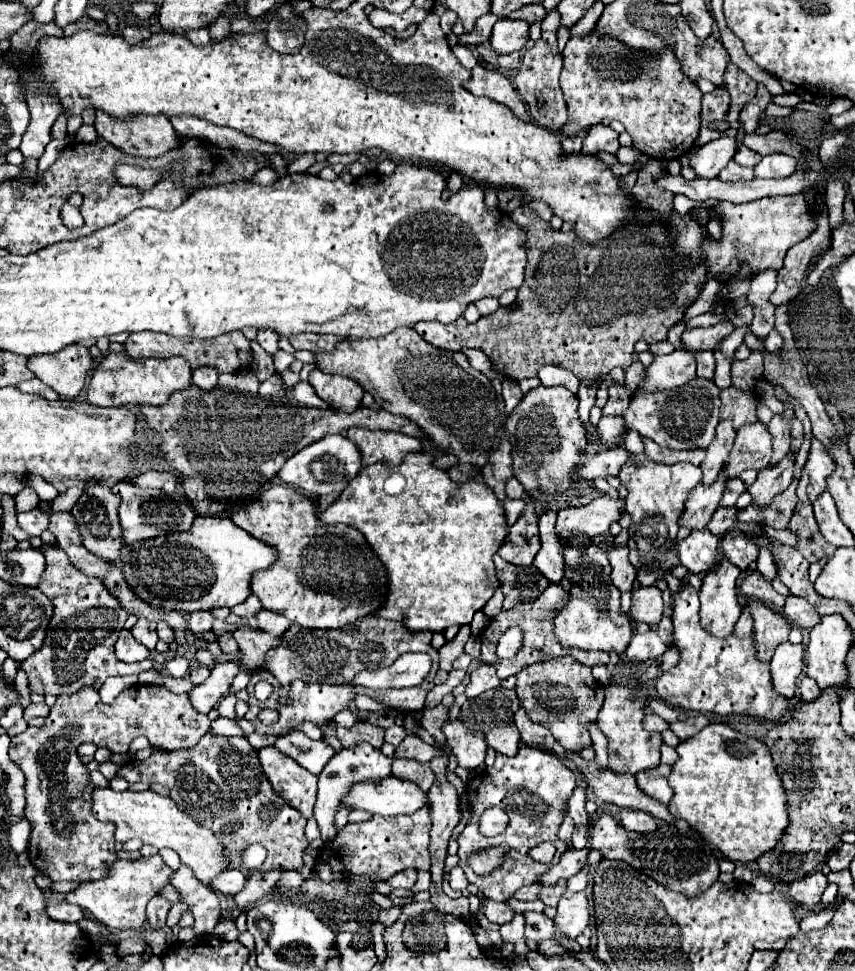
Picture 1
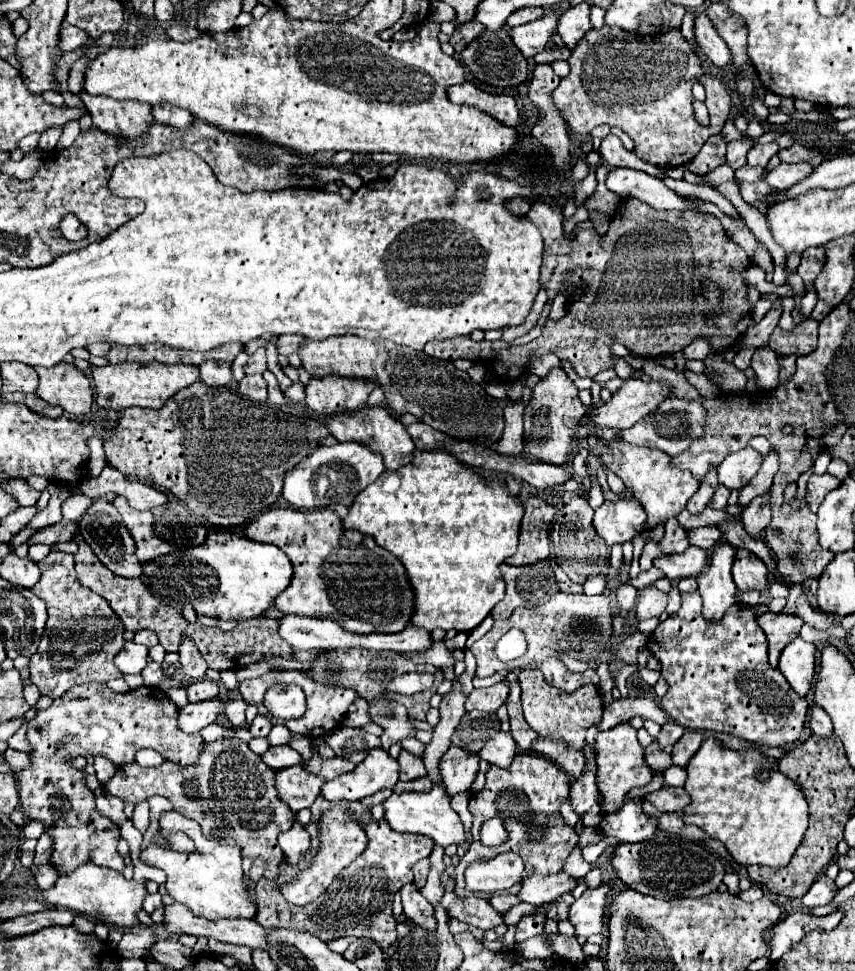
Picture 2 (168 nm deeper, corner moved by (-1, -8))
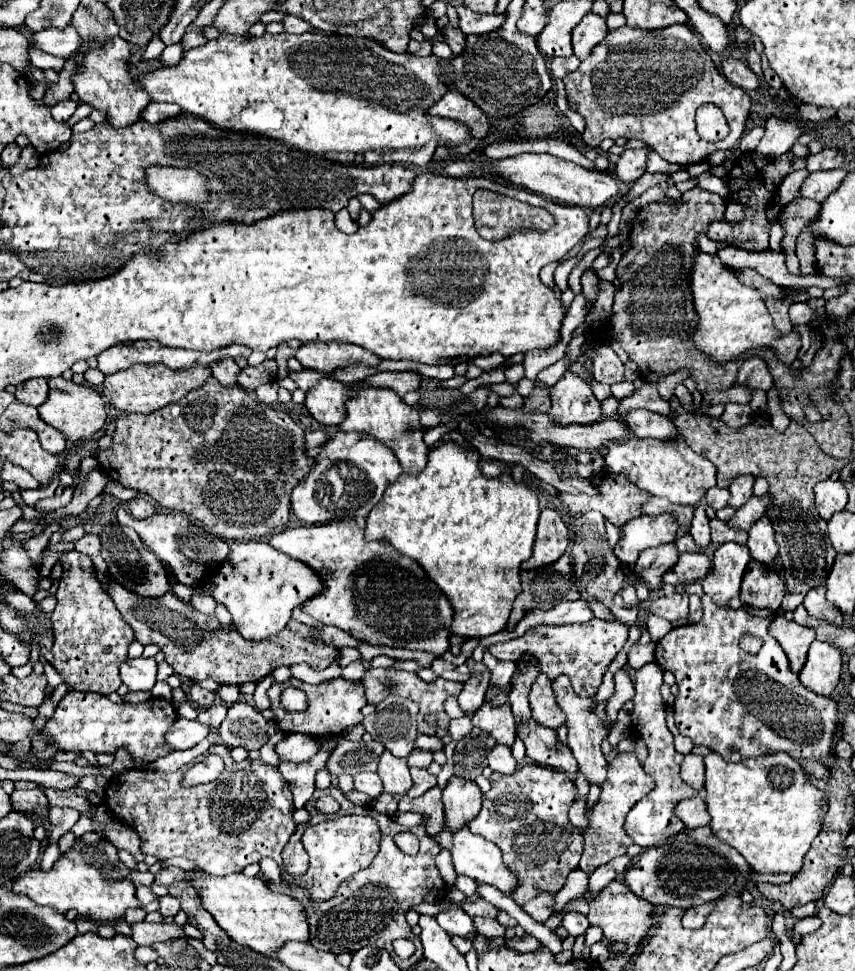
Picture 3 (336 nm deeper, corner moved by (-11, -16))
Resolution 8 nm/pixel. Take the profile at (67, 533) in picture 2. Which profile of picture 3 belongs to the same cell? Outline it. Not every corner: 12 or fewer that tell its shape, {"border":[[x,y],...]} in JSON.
{"border":[[85,534],[75,542],[75,550],[97,556],[101,540],[97,534]]}

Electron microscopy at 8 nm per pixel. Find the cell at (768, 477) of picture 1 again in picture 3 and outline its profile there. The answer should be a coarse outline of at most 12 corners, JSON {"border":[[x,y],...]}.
{"border":[[767,516],[749,530],[753,560],[771,566],[777,558],[775,532]]}

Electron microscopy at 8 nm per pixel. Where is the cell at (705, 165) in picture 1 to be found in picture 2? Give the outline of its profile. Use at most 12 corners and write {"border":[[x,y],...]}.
{"border":[[729,142],[727,164],[735,170],[745,164],[751,144]]}

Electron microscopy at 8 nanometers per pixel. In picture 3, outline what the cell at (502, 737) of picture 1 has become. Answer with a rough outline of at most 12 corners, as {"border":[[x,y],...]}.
{"border":[[497,744],[489,752],[489,768],[513,774],[517,766],[511,750]]}

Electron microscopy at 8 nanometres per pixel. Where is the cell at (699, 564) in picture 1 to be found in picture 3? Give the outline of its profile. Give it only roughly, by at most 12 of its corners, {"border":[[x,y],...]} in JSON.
{"border":[[703,552],[679,554],[663,574],[673,586],[705,578],[711,562]]}

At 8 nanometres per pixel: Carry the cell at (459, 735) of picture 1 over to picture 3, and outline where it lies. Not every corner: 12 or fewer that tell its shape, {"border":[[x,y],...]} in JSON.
{"border":[[451,776],[443,790],[447,828],[465,828],[479,814],[475,782]]}

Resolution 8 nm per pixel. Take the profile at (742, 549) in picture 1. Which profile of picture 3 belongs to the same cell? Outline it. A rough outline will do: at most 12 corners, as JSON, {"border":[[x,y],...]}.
{"border":[[749,562],[739,600],[777,610],[785,582],[765,564]]}

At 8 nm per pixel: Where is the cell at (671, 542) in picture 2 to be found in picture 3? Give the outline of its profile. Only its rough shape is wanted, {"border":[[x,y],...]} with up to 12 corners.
{"border":[[675,544],[647,548],[633,574],[659,588],[663,574],[677,562]]}

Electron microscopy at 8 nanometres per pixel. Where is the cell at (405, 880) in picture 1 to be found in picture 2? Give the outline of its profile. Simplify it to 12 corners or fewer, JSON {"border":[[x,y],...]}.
{"border":[[415,884],[401,888],[403,910],[409,920],[433,932],[433,906]]}

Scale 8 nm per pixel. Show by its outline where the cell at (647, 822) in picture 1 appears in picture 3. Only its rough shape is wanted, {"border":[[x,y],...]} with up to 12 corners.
{"border":[[655,662],[635,672],[631,730],[647,746],[655,788],[631,808],[625,832],[659,846],[685,824],[679,776]]}

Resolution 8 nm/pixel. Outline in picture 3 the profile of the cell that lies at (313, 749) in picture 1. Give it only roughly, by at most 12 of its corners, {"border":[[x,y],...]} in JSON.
{"border":[[359,772],[355,790],[377,798],[383,784],[375,772]]}

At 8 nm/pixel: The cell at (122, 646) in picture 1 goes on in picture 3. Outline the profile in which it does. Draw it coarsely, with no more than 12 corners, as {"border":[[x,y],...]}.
{"border":[[155,658],[121,664],[123,684],[135,690],[155,686]]}

